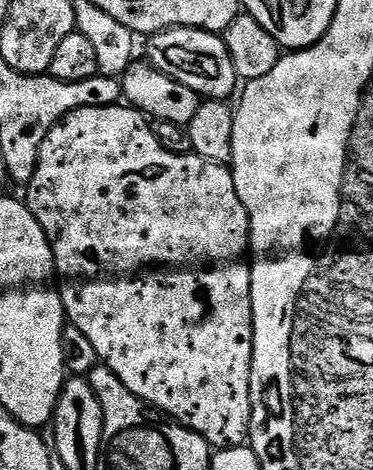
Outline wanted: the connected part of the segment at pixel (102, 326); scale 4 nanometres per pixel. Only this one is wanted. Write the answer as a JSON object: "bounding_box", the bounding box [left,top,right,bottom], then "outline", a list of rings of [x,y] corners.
{"bounding_box":[25,105,253,449],"outline":[[[116,105],[113,107],[78,107],[75,111],[70,111],[64,119],[53,124],[51,132],[45,136],[39,146],[39,156],[35,162],[35,172],[31,180],[25,184],[25,202],[27,207],[37,217],[37,221],[45,229],[47,238],[51,240],[51,252],[55,258],[55,273],[57,276],[57,286],[59,296],[63,302],[63,310],[70,326],[81,329],[85,337],[89,337],[89,345],[93,345],[96,360],[102,366],[105,366],[114,373],[138,399],[143,400],[149,407],[154,407],[156,411],[162,413],[166,418],[181,424],[182,427],[188,427],[191,431],[196,431],[205,441],[210,443],[212,448],[222,449],[225,447],[241,447],[248,442],[249,432],[251,430],[251,354],[253,353],[253,325],[251,324],[251,265],[249,262],[249,240],[251,230],[249,229],[249,217],[245,205],[241,205],[241,197],[237,197],[235,182],[231,176],[230,166],[222,163],[214,163],[208,159],[202,159],[200,155],[188,153],[178,155],[169,149],[163,147],[162,138],[158,134],[151,132],[152,124],[148,116],[142,111],[135,110],[130,105]]]}

